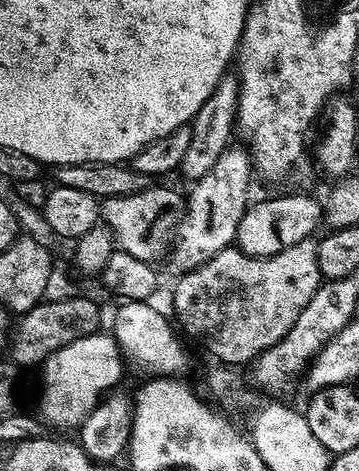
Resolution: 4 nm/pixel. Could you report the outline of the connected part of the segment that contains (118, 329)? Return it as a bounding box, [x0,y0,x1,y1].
[111,300,189,378]

